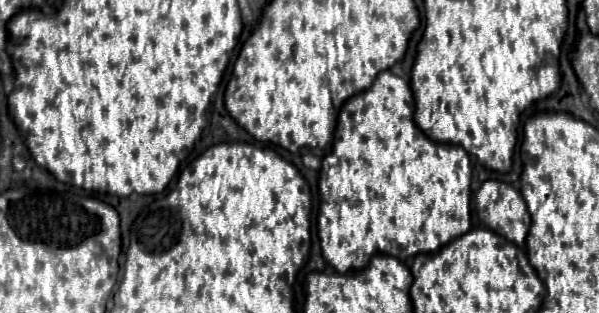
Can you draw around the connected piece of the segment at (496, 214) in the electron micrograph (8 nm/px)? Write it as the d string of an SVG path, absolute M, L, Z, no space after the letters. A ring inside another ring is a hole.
M487 180L475 192L475 206L481 222L495 234L509 238L517 246L525 246L525 238L531 228L531 214L527 212L521 194L497 180Z

